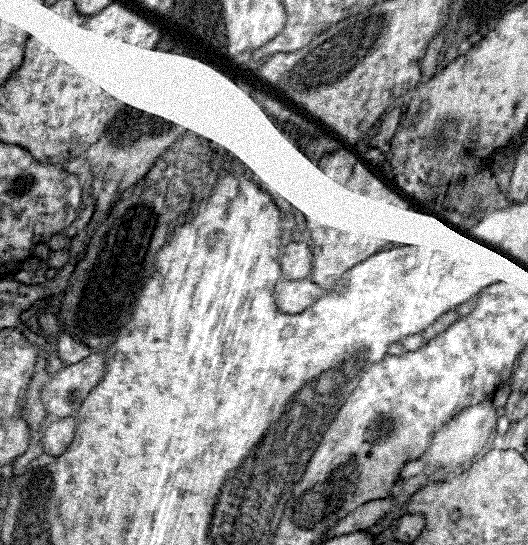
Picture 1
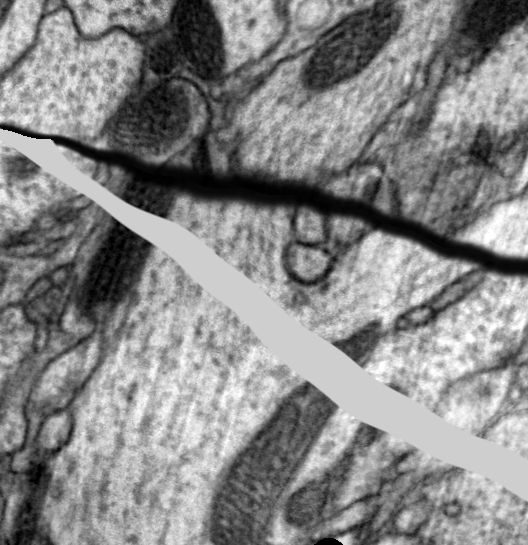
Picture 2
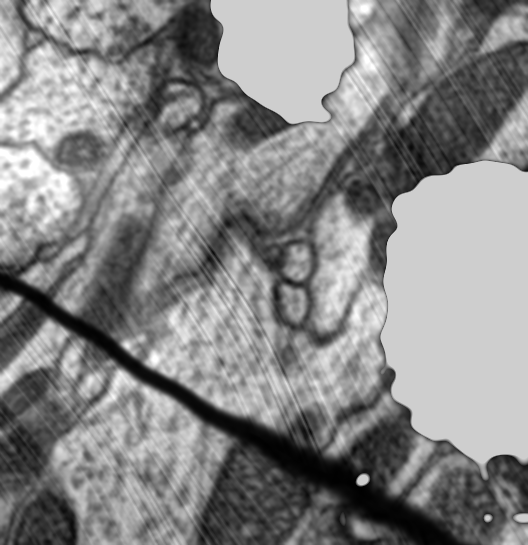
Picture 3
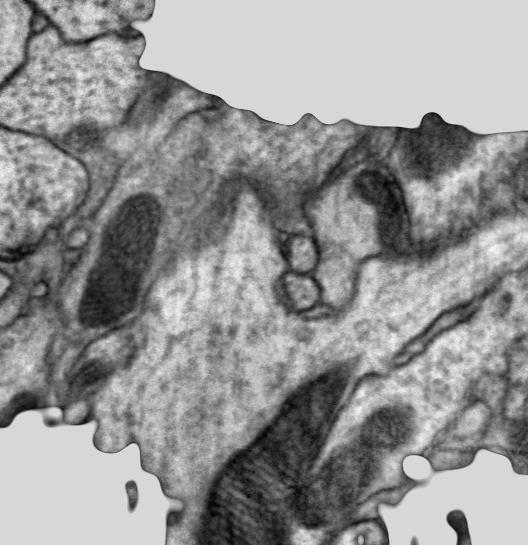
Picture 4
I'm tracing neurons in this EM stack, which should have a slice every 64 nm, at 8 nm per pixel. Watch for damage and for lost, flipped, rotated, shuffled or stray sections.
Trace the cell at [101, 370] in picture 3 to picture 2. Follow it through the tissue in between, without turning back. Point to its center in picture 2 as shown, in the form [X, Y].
[55, 430]

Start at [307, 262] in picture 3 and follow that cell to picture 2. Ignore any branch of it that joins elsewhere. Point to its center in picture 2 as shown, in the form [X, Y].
[310, 223]

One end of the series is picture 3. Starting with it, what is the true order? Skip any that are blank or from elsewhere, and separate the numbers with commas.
3, 4, 1, 2

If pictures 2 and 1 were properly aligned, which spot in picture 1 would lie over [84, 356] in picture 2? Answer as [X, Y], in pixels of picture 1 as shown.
[83, 374]

